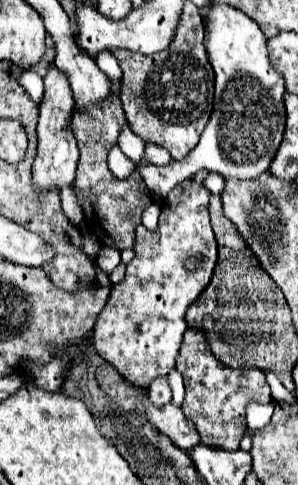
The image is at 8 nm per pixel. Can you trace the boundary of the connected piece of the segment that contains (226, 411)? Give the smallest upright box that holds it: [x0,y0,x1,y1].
[177,329,271,451]

